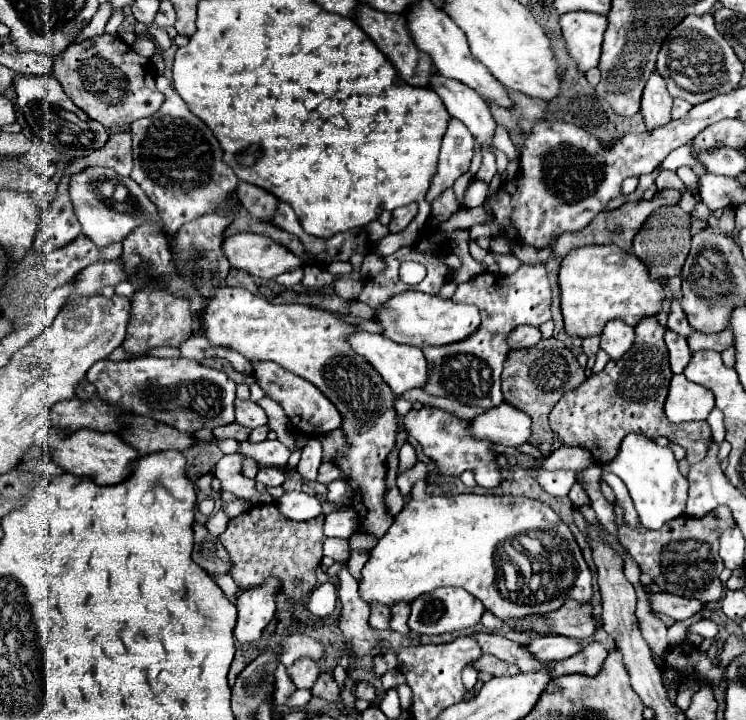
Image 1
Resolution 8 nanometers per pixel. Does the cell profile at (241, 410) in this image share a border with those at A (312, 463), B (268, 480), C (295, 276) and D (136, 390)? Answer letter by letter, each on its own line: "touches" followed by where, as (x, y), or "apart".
A: apart
B: apart
C: apart
D: touches (234, 409)

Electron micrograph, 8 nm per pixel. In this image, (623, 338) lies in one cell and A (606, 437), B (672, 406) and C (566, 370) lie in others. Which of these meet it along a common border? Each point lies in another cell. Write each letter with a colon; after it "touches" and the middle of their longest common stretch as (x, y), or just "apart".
A: touches (627, 350)
B: apart
C: apart

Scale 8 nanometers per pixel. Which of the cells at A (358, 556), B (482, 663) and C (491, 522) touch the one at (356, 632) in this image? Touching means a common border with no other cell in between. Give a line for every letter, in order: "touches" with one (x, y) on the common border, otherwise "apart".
A: touches (350, 573)
B: apart
C: touches (361, 594)

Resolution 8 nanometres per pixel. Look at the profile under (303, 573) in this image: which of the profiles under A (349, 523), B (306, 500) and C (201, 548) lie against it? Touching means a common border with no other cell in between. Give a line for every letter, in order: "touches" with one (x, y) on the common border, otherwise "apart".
A: touches (323, 528)
B: touches (291, 518)
C: touches (226, 552)

